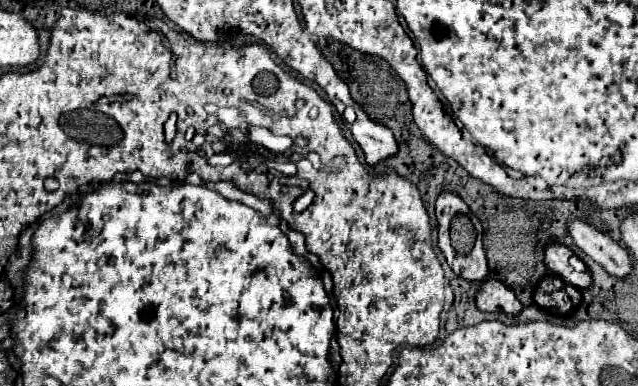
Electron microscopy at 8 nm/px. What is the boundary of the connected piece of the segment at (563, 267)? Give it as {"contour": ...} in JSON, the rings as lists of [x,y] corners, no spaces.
{"contour":[[[549,240],[545,244],[545,266],[549,272],[561,276],[565,282],[577,286],[577,288],[589,288],[591,286],[591,272],[589,270],[575,270],[569,264],[569,258],[573,256],[571,248],[567,248],[563,242]]]}

